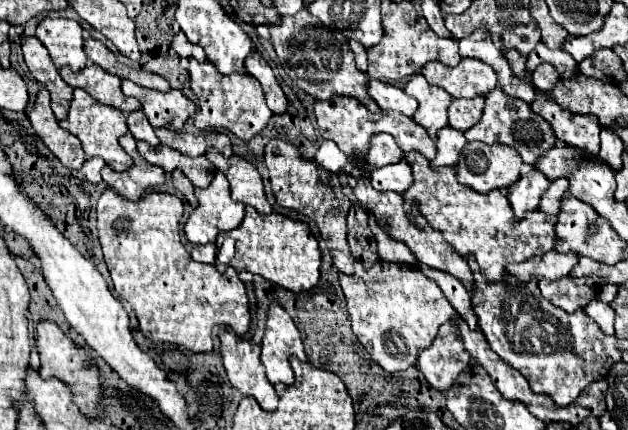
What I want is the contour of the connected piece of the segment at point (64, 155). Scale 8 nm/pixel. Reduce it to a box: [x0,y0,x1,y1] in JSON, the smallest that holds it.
[30,89,86,169]

